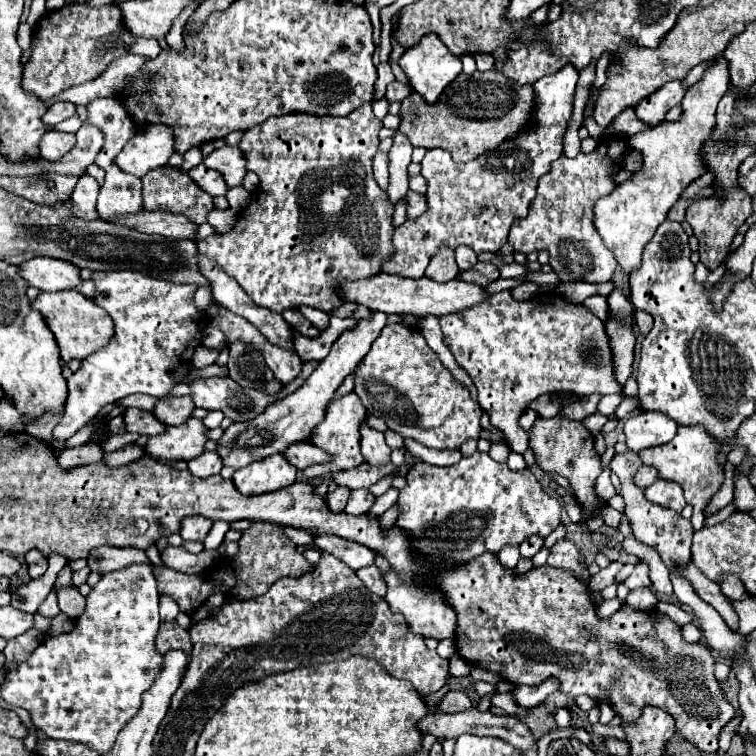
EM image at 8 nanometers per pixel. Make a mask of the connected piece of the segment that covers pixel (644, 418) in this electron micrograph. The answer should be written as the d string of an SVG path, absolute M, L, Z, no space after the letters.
M637 412L629 416L629 420L623 426L623 432L627 436L629 450L639 452L643 448L671 442L673 436L677 434L677 422L673 422L671 418L665 418L665 414Z

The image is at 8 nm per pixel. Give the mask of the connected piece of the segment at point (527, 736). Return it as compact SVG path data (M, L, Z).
M475 708L471 710L465 710L465 712L459 712L459 714L433 714L433 710L417 724L421 732L429 732L429 734L435 734L437 738L459 738L461 734L477 734L477 736L495 736L495 738L501 738L505 742L509 742L511 746L519 748L521 752L529 752L529 750L537 750L537 738L531 734L531 730L519 720L519 718L513 718L513 716L497 716L497 714L491 714L489 710L487 712L477 712Z

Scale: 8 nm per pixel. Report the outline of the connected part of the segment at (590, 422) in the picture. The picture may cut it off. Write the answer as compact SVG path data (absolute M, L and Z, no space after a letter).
M595 412L595 414L591 414L587 420L583 420L583 424L587 426L587 430L589 430L593 436L601 432L601 428L603 428L605 422L607 422L607 416L603 416L603 414L599 414L599 412Z

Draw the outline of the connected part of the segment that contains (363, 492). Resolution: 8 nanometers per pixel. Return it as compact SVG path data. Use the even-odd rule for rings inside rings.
M367 488L353 490L349 496L349 502L345 506L345 512L347 514L365 514L373 506L373 502L375 502L375 496Z

